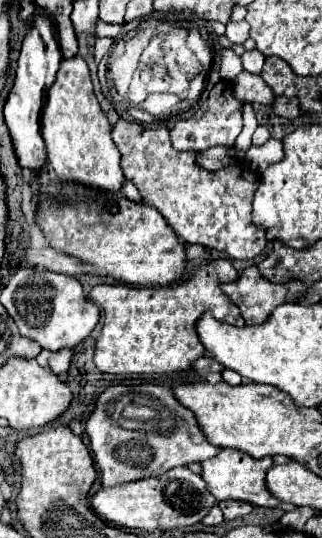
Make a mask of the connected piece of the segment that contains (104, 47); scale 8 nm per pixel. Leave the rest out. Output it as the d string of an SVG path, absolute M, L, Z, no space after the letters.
M100 37L100 39L96 41L96 49L94 49L94 57L96 57L96 61L100 61L100 59L112 49L114 43L116 43L116 39L112 39L112 37Z

